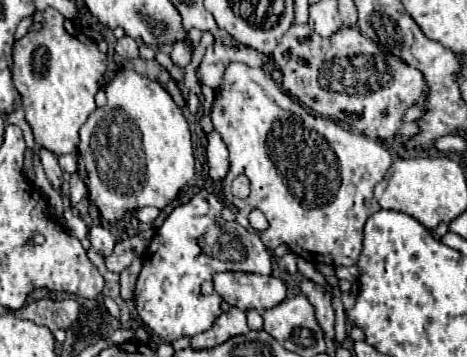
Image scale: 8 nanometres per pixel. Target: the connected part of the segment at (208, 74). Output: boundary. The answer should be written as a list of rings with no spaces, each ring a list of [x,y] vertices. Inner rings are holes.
[[[215,42],[213,46],[207,48],[207,56],[203,58],[203,62],[197,70],[201,84],[217,90],[221,80],[223,80],[225,66],[231,60],[239,60],[239,62],[245,62],[251,66],[263,66],[265,68],[263,54],[255,52],[253,48],[231,48],[231,46],[223,46],[223,44]]]

